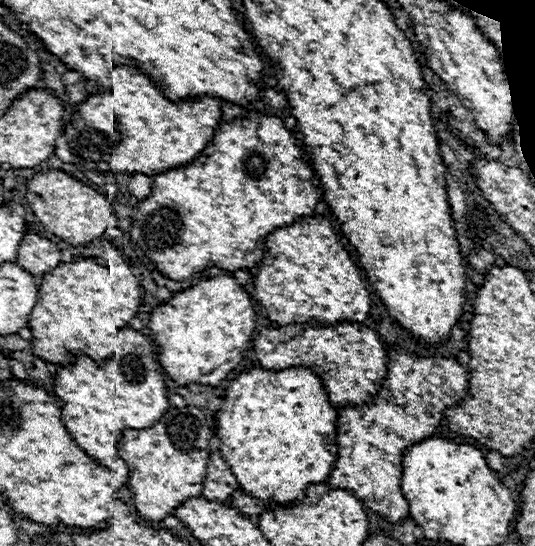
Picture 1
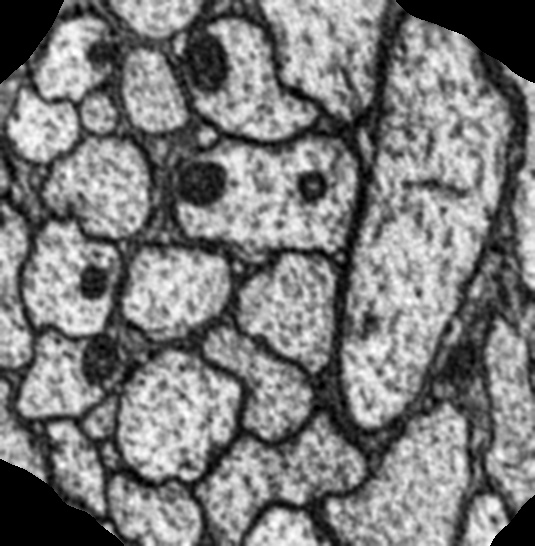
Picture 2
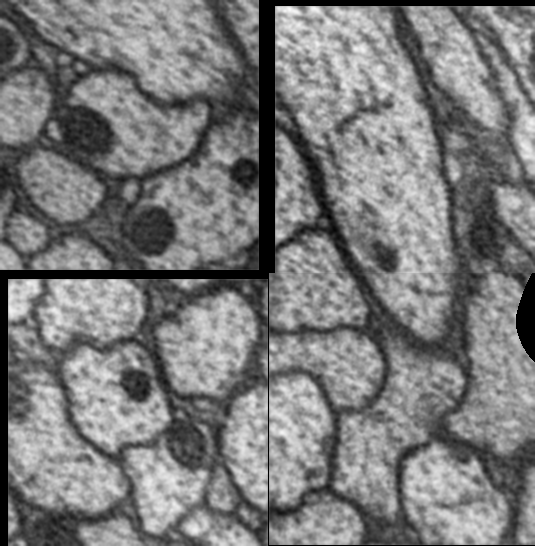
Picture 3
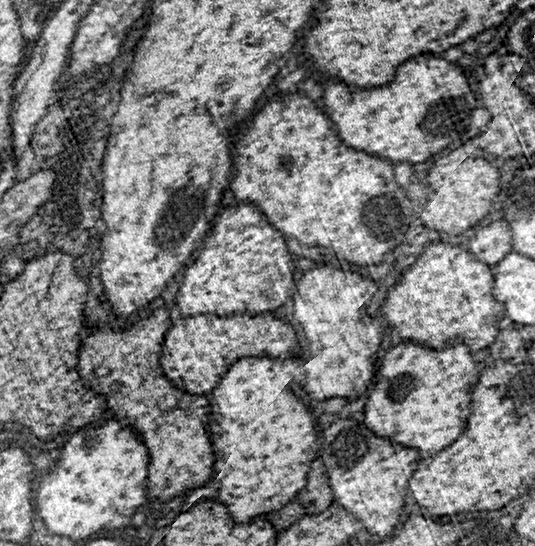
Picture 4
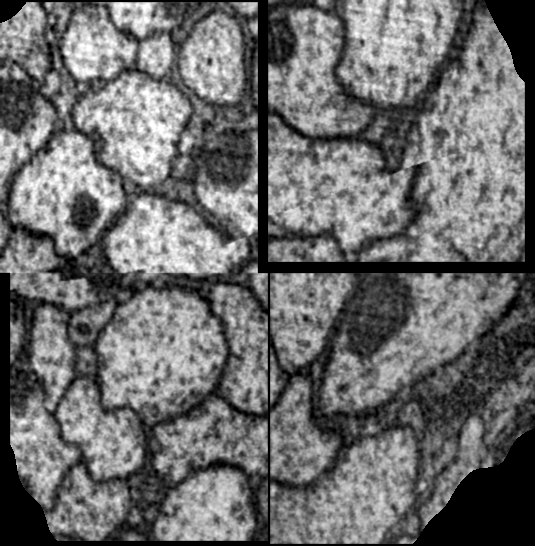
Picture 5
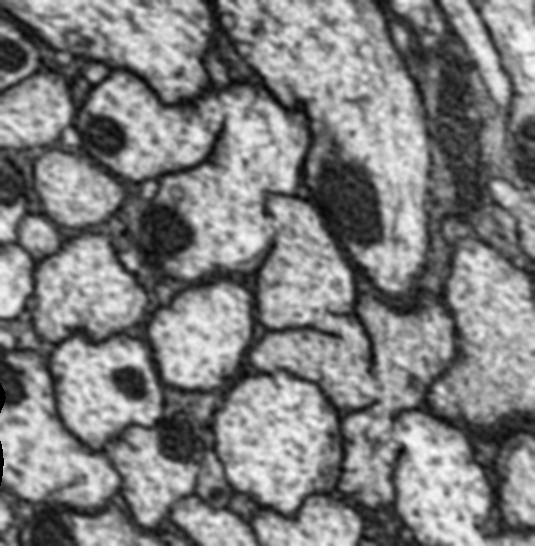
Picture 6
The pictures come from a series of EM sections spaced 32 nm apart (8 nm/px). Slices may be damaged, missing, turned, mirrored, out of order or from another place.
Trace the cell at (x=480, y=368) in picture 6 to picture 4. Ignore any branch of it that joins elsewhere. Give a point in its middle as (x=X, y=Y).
(x=27, y=373)

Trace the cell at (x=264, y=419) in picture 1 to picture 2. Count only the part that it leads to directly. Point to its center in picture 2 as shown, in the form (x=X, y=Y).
(x=178, y=413)

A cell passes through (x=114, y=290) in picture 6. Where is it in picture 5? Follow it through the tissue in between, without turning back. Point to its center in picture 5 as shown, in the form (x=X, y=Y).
(x=136, y=119)

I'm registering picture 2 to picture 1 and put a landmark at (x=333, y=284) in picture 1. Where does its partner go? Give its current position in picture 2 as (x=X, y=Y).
(x=307, y=330)

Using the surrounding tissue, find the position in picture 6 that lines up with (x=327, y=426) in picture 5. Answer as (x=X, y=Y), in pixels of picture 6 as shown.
(x=418, y=310)

